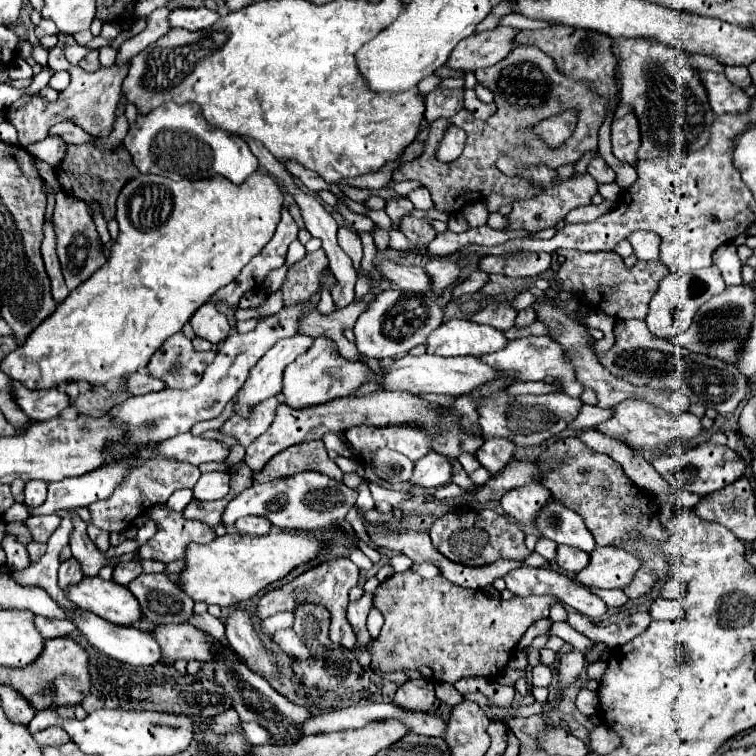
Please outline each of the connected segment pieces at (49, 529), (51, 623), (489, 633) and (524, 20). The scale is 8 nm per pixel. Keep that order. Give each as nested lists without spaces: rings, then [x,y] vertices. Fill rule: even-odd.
[[[51,514],[51,516],[29,516],[25,520],[25,526],[31,532],[31,538],[35,542],[47,542],[51,538],[51,534],[57,530],[59,524],[61,524],[61,518],[57,514]]]
[[[35,616],[35,628],[43,634],[45,640],[49,640],[49,638],[57,638],[57,636],[67,636],[69,632],[75,630],[75,624],[67,622],[67,620],[49,620],[49,618]]]
[[[413,568],[405,572],[397,572],[389,576],[385,582],[381,582],[375,590],[373,606],[383,614],[385,624],[381,628],[381,634],[369,642],[369,654],[371,654],[371,668],[381,672],[403,672],[403,670],[419,670],[427,678],[437,682],[449,682],[455,684],[461,678],[467,676],[495,676],[499,670],[505,668],[509,662],[515,644],[525,634],[525,630],[549,616],[549,606],[557,602],[555,596],[515,596],[509,602],[497,600],[487,596],[483,590],[459,590],[459,586],[453,586],[453,582],[445,582],[445,578],[437,576],[433,580],[421,578]]]
[[[507,14],[501,18],[501,24],[503,26],[511,26],[511,28],[517,28],[517,30],[525,30],[525,28],[545,28],[549,26],[549,22],[537,22],[537,20],[531,20],[523,14]]]

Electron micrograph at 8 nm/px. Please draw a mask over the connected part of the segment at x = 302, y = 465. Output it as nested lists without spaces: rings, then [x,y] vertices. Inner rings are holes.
[[[321,440],[301,442],[283,450],[263,468],[261,474],[255,474],[253,478],[257,482],[271,482],[277,478],[293,476],[297,472],[305,472],[305,470],[315,470],[333,478],[335,482],[343,482],[341,468],[327,456],[327,448]]]

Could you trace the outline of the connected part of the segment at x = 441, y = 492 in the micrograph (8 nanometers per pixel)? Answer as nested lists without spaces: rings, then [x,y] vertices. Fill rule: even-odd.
[[[447,484],[447,486],[443,486],[443,488],[439,488],[433,496],[437,498],[437,500],[455,500],[455,498],[459,498],[459,496],[463,496],[465,494],[465,490],[463,488],[459,488],[457,484]]]

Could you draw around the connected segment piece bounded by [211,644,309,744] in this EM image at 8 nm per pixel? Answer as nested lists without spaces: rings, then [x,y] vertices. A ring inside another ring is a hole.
[[[219,644],[215,648],[217,652],[213,654],[211,662],[215,666],[215,680],[223,686],[223,690],[227,690],[227,694],[231,696],[233,700],[233,708],[237,710],[239,718],[249,722],[257,722],[261,724],[263,728],[267,728],[277,744],[283,744],[283,742],[293,742],[295,740],[295,730],[297,730],[297,724],[301,724],[303,720],[309,718],[309,712],[293,702],[289,702],[289,698],[285,698],[283,694],[279,694],[277,690],[273,690],[273,686],[265,680],[265,678],[259,678],[257,674],[253,674],[245,662],[241,662],[239,654],[229,646],[229,644]]]

